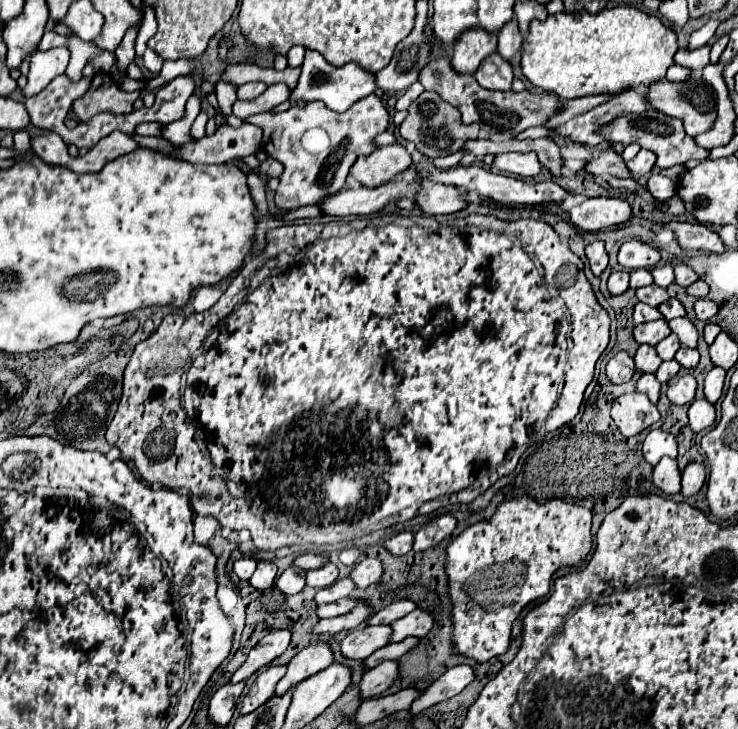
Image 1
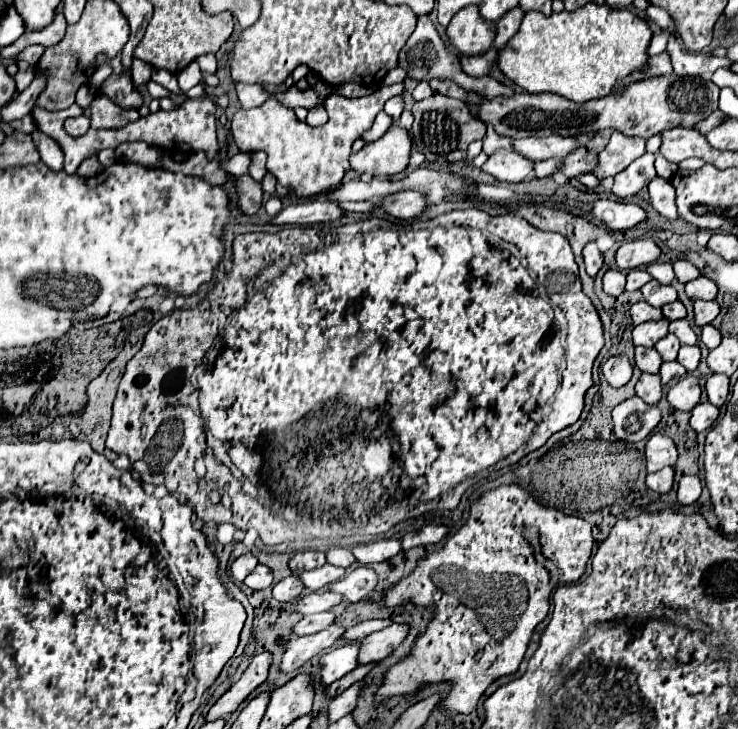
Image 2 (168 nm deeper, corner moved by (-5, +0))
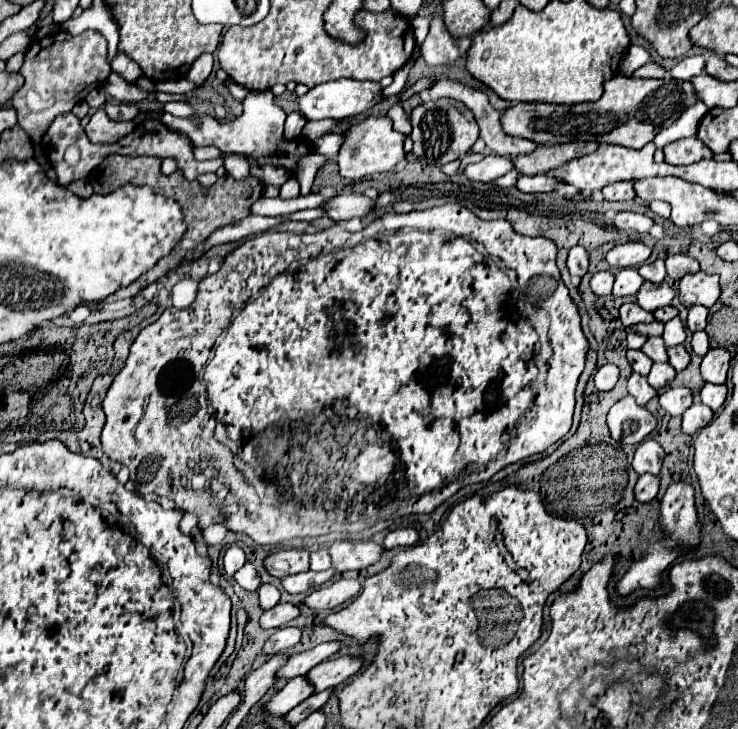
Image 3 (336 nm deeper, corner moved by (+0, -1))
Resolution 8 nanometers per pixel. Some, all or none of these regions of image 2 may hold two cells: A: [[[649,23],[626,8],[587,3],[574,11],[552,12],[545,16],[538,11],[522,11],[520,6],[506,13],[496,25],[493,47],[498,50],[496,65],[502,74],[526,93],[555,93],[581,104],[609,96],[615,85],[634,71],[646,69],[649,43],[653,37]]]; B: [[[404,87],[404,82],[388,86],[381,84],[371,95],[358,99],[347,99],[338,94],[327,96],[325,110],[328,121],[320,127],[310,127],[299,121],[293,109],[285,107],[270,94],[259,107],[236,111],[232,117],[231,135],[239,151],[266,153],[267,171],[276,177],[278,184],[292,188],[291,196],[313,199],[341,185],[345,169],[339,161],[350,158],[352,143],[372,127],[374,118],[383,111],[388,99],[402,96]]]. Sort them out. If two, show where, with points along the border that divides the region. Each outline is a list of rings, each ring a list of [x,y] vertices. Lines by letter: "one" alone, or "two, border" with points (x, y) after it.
A: two, border (525, 12), (516, 32), (498, 50)
B: one

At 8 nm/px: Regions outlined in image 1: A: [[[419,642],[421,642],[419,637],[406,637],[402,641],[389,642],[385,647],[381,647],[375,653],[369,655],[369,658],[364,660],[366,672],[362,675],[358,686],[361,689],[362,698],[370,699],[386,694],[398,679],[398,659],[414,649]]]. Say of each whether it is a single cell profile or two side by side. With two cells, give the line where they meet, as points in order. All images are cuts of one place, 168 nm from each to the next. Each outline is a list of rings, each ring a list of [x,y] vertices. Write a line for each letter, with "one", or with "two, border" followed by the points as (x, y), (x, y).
A: two, border (397, 660), (382, 660), (366, 670)

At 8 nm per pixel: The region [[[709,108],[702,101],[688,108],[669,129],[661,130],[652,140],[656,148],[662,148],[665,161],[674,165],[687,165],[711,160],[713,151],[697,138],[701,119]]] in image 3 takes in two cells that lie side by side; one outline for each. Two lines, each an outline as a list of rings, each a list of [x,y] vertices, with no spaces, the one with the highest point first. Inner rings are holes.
[[[702,101],[697,102],[696,106],[688,108],[681,114],[677,121],[669,126],[669,129],[661,130],[655,139],[652,140],[656,148],[663,148],[666,144],[677,141],[681,138],[696,136],[701,119],[708,113],[709,108]]]
[[[696,136],[681,138],[677,141],[666,144],[662,148],[665,161],[674,165],[687,165],[694,162],[711,160],[714,157],[713,151],[705,146]]]

